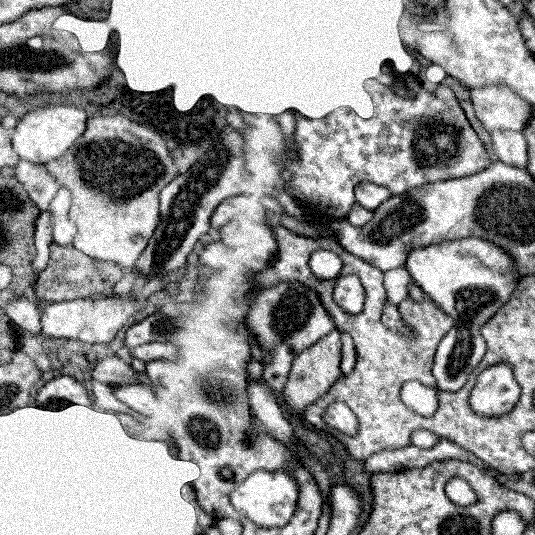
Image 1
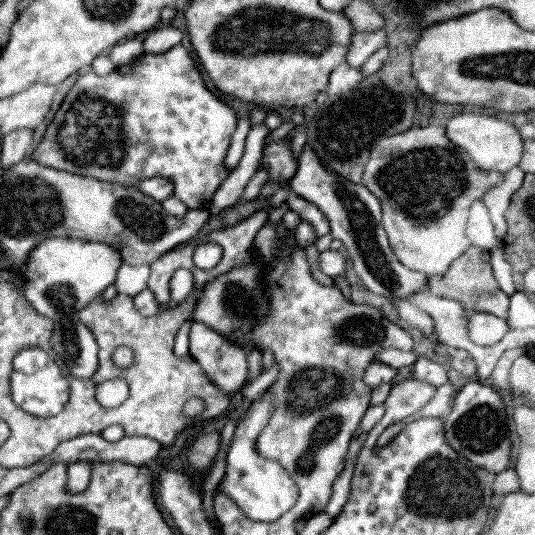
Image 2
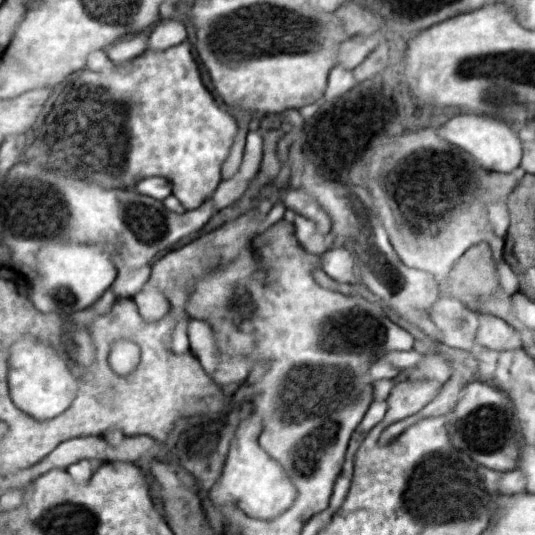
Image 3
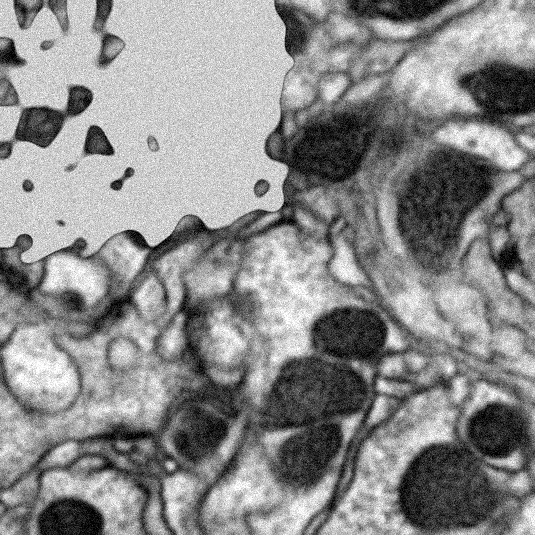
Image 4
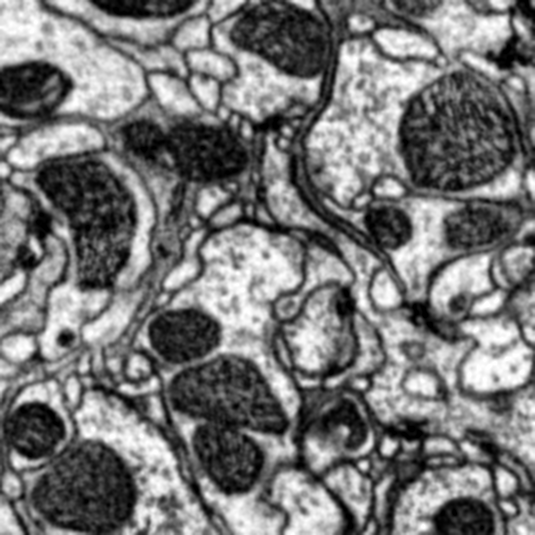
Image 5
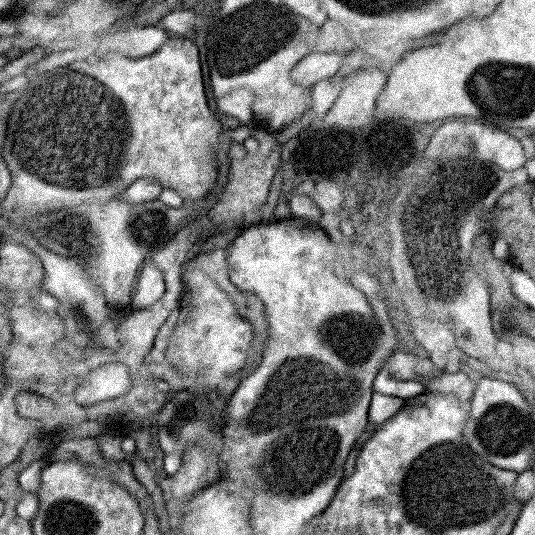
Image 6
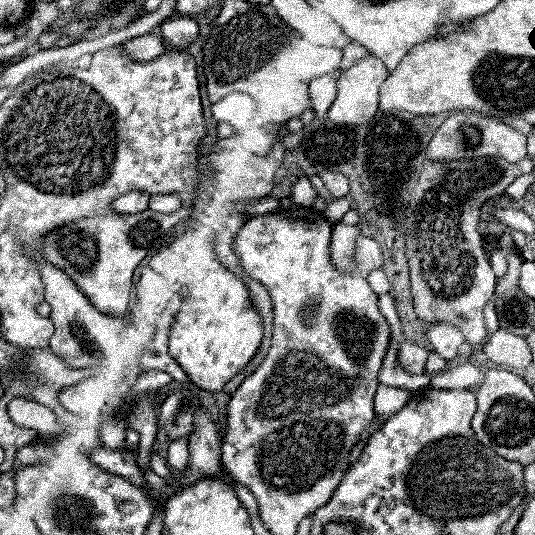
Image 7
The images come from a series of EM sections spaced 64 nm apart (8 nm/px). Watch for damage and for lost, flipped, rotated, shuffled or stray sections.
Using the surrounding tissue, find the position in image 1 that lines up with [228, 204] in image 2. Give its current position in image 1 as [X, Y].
[303, 211]

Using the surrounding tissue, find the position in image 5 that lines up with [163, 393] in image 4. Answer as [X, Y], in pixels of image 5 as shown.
[371, 393]

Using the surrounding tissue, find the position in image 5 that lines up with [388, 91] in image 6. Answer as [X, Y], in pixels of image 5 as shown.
[146, 91]

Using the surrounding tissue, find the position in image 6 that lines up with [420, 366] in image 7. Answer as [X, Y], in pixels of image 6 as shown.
[415, 374]

